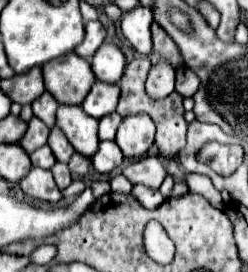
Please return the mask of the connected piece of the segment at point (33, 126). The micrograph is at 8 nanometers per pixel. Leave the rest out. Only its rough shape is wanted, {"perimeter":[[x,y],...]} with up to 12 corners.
{"perimeter":[[34,116],[20,140],[28,154],[46,144],[50,128]]}

